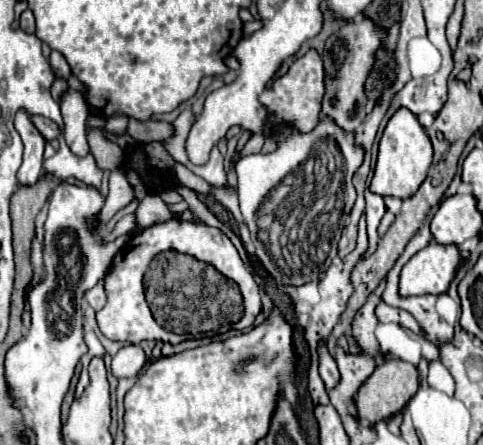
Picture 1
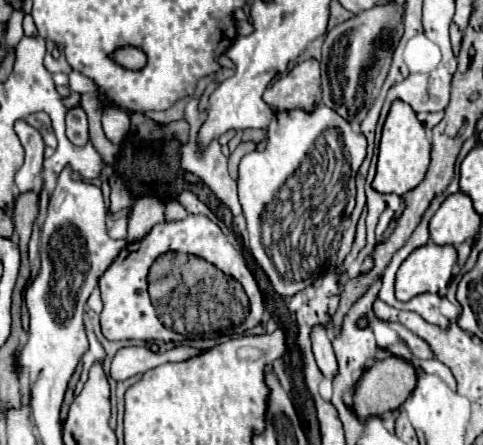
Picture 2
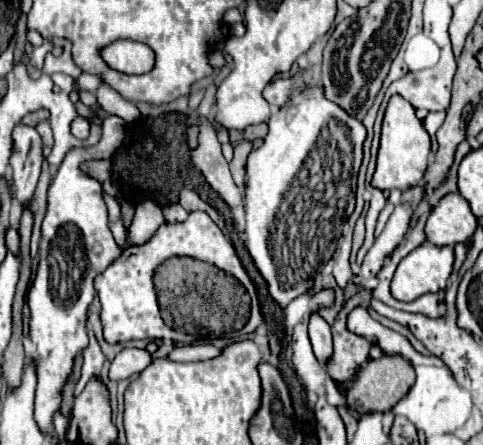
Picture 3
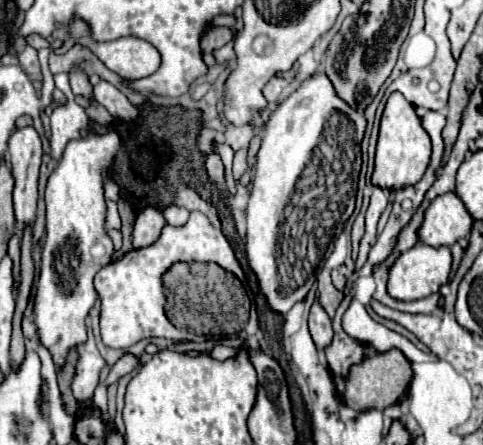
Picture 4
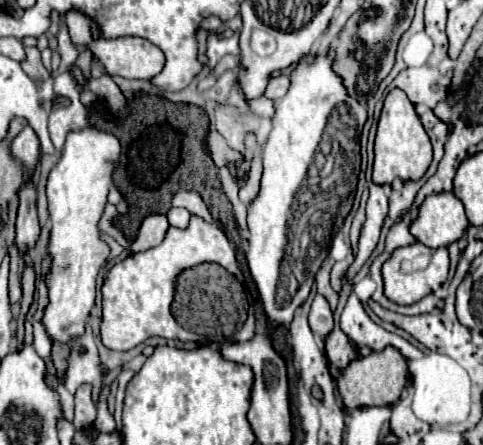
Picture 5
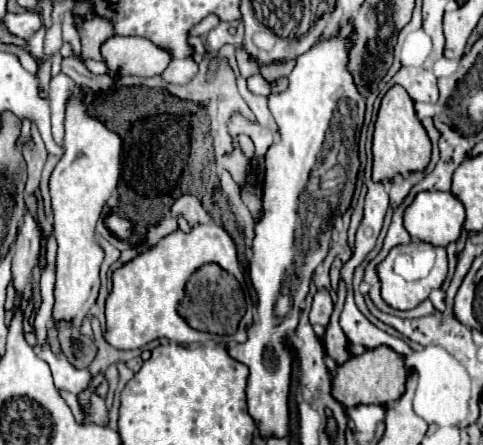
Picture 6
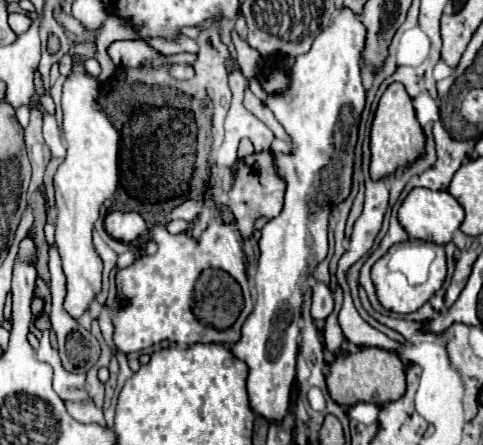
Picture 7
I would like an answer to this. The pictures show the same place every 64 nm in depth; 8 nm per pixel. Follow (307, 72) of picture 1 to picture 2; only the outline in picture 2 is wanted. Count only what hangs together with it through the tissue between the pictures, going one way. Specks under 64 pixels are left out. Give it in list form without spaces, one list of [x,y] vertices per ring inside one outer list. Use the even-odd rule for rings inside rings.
[[[306,60],[294,66],[294,70],[278,78],[264,92],[264,102],[274,110],[304,108],[312,110],[320,98],[320,64]]]

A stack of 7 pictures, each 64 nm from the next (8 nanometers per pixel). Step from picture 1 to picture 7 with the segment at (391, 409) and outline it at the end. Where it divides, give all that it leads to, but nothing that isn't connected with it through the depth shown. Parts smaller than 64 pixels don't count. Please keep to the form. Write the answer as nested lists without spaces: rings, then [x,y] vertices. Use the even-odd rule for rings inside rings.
[[[360,348],[354,354],[338,354],[334,358],[330,372],[326,374],[326,386],[332,400],[340,406],[354,406],[358,402],[382,406],[386,402],[398,400],[406,392],[406,374],[396,352],[382,348]]]

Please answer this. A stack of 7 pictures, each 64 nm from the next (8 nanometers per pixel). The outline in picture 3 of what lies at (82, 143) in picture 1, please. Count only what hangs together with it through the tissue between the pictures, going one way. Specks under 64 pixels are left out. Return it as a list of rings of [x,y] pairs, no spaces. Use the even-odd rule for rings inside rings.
[[[76,118],[72,122],[72,134],[80,140],[86,140],[88,138],[88,132],[90,132],[90,126],[88,126],[88,120],[86,118]]]

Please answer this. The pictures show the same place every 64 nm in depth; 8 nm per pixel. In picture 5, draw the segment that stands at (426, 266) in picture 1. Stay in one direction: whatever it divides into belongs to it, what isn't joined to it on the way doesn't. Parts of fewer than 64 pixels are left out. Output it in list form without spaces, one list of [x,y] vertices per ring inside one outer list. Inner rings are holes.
[[[414,242],[412,246],[406,246],[406,248],[396,248],[392,252],[392,256],[384,262],[382,266],[382,278],[384,278],[384,296],[400,306],[408,306],[408,304],[414,304],[416,300],[422,300],[426,294],[430,294],[434,288],[438,288],[440,284],[446,282],[446,276],[448,276],[448,250],[446,248],[438,248],[433,250],[420,244],[420,242]],[[418,254],[430,254],[432,260],[430,260],[430,266],[426,270],[420,270],[420,272],[412,272],[412,274],[400,274],[400,262],[404,258],[414,258]]]

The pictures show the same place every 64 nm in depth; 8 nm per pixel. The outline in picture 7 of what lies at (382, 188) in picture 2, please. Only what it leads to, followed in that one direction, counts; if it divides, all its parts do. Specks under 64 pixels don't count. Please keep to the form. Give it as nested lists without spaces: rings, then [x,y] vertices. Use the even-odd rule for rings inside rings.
[[[392,82],[382,94],[370,130],[370,176],[372,180],[380,180],[386,174],[396,172],[400,166],[406,166],[424,152],[424,132],[416,120],[412,98],[400,82]]]

